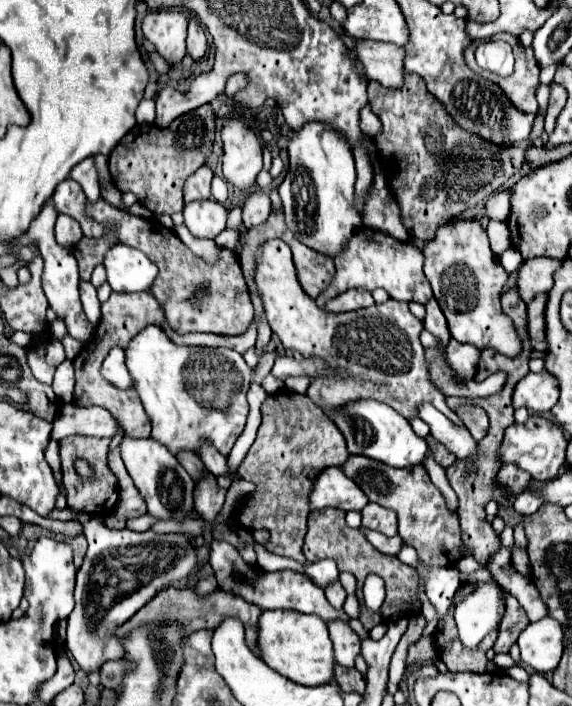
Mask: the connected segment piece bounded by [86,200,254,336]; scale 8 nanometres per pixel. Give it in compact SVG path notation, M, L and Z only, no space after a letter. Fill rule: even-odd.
M98 200L94 206L88 202L86 212L114 230L120 244L140 248L152 262L158 266L158 276L150 286L152 296L164 308L166 320L178 334L188 332L212 332L220 336L238 336L244 334L254 318L252 302L248 300L246 282L242 276L242 268L238 264L236 254L222 252L218 264L210 266L202 258L194 256L188 246L176 236L176 232L164 228L158 220L146 220L140 216L132 216L124 210L116 210L114 206Z

